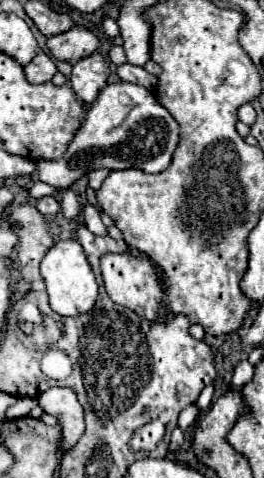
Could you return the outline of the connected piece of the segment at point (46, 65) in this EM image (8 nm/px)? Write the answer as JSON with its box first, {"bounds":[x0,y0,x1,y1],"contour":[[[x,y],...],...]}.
{"bounds":[25,53,57,83],"contour":[[[39,53],[27,67],[25,67],[25,75],[27,81],[31,83],[45,83],[51,81],[51,77],[57,73],[57,67],[53,63],[53,59],[47,53]]]}

